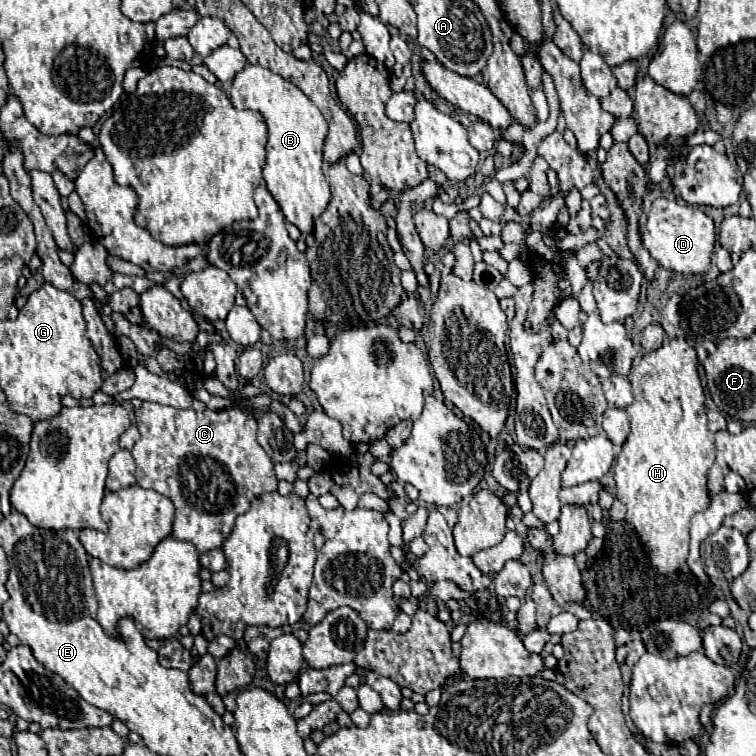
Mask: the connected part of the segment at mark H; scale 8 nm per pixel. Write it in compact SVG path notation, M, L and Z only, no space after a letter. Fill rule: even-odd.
M670 339L660 349L646 353L630 373L634 403L626 409L630 415L630 435L614 461L616 499L620 499L628 513L626 521L640 535L648 551L648 563L658 573L674 573L686 567L690 519L710 507L710 493L706 489L708 471L714 465L714 433L706 427L704 389L698 377L698 357L686 339Z

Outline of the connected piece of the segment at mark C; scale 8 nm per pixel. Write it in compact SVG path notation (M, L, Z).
M142 403L142 407L136 409L136 427L140 429L140 435L142 435L140 441L136 441L136 445L130 449L130 453L134 457L134 463L136 463L136 483L144 489L154 489L154 491L158 491L158 493L172 499L172 503L176 507L176 519L174 519L172 535L180 541L190 541L196 547L198 553L208 553L212 549L220 549L222 543L226 541L226 537L230 535L232 527L234 527L236 517L250 509L252 497L260 497L264 493L276 491L278 479L276 479L274 465L256 441L256 423L258 423L258 415L246 415L240 409L222 409L222 411L208 411L208 409L205 409L204 413L198 414L193 408L176 409L176 407L166 407L166 405L160 405L160 403Z

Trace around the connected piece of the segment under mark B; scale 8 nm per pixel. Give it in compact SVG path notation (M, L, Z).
M248 63L236 75L232 89L230 89L230 101L236 109L252 109L264 117L264 121L268 125L268 133L270 133L268 145L266 145L266 165L262 169L266 187L272 193L272 197L278 201L286 221L294 223L302 233L312 233L314 217L316 215L320 217L330 203L330 187L322 173L322 147L324 147L324 139L328 133L328 123L322 117L320 109L294 83L286 81L284 77L280 77L260 65L252 65L252 63Z

